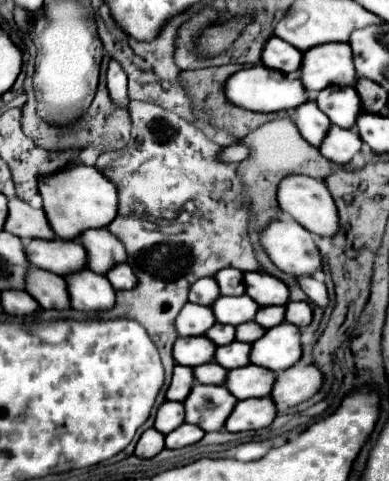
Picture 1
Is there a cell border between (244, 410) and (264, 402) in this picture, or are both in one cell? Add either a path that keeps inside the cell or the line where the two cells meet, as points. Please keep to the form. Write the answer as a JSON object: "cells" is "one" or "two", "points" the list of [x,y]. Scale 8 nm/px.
{"cells":"one","points":[[254,405]]}

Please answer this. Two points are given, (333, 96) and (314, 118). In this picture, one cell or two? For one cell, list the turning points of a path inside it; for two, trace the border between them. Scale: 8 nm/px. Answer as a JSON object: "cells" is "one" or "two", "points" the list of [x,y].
{"cells":"two","points":[[315,95],[318,108],[321,109],[321,111],[323,111],[323,113],[325,113],[327,117],[329,117],[332,124]]}

